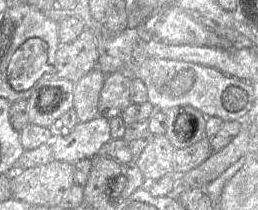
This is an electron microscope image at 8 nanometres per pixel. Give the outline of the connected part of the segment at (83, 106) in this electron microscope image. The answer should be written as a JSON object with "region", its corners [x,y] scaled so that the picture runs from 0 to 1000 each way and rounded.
{"region":[[[372,319],[287,395],[283,514],[306,581],[341,581],[384,548],[380,481],[407,362]]]}

